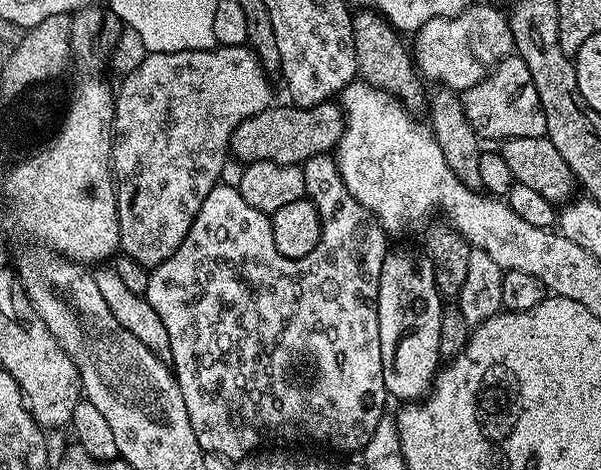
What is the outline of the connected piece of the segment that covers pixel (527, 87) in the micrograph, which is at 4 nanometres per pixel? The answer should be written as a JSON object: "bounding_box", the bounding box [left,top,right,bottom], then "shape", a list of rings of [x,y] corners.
{"bounding_box":[462,54,546,142],"shape":[[[514,54],[506,56],[491,69],[486,78],[477,86],[462,93],[463,109],[480,137],[496,142],[513,138],[537,138],[546,136],[545,114],[541,110],[541,98],[537,98],[537,86],[529,74],[529,66],[521,57]]]}

